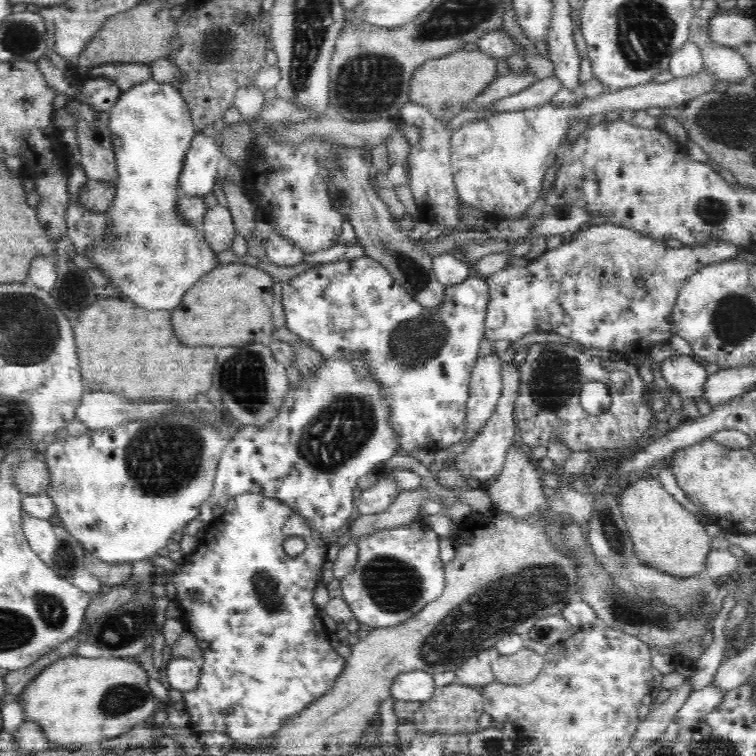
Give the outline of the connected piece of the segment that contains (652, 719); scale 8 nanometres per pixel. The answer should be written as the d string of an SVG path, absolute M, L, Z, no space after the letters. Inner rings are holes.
M687 676L682 685L670 691L668 700L662 704L656 704L653 711L640 721L630 747L635 751L642 750L664 734L668 725L676 720L678 710L686 703L690 694L690 679Z

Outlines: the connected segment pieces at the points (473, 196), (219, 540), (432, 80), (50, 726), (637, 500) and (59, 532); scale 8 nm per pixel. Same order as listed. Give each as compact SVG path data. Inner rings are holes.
M708 70L665 84L646 83L612 90L604 88L598 97L581 95L579 105L554 105L546 102L536 108L512 109L488 120L469 122L451 133L451 171L462 203L486 212L496 212L506 220L525 218L527 210L540 198L546 170L555 161L560 143L571 124L588 120L592 114L617 110L645 110L650 107L680 107L689 100L712 91L719 80Z
M252 492L241 493L226 502L222 516L214 518L200 536L199 546L193 554L185 557L182 563L183 567L172 575L172 583L176 588L175 596L179 607L183 610L186 618L186 627L194 632L197 639L206 638L210 642L210 648L202 652L202 662L200 670L199 683L195 689L184 693L183 701L185 710L189 716L189 726L196 732L222 732L228 735L229 740L234 740L240 746L252 746L260 738L274 736L276 731L286 726L286 720L294 718L300 712L306 710L310 704L315 703L320 696L324 696L332 687L335 686L340 674L347 664L346 657L340 655L335 645L333 635L324 626L322 618L319 616L319 610L312 596L316 592L316 587L321 580L322 567L328 561L328 543L324 534L317 534L316 531L308 527L304 518L289 510L288 506L278 499L268 499L266 496L253 494ZM288 536L300 536L306 543L306 550L294 558L290 558L284 551L284 542ZM189 590L196 590L197 594L192 599L188 596ZM229 706L230 711L226 714L222 711L223 707Z
M481 50L459 51L427 60L410 81L409 101L429 108L441 121L450 121L499 76L498 59Z
M72 655L56 660L38 673L19 695L25 722L35 722L40 725L46 740L54 747L79 748L84 744L94 744L123 735L129 729L143 721L152 719L159 709L159 701L154 698L149 689L149 676L133 657L97 657L86 658Z
M646 476L636 480L632 486L624 487L618 499L634 555L641 563L646 562L648 567L681 579L704 571L706 558L712 550L712 539L696 515L674 500L657 479Z
M24 513L23 533L27 537L32 551L58 576L71 582L84 592L100 592L104 589L101 582L84 565L85 549L81 547L80 542L68 534L64 526L56 521L35 519L33 516Z

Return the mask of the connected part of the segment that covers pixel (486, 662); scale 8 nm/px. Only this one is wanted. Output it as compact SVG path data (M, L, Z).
M496 647L479 652L476 656L467 659L467 661L455 670L458 682L469 687L485 687L496 681L496 677L491 669L491 664L498 660L501 654Z

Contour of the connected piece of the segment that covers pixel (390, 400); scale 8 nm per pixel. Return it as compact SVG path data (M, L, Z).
M361 256L352 260L340 260L336 262L328 262L318 265L317 267L307 269L304 272L293 277L291 280L281 283L282 306L286 318L285 327L296 336L306 346L311 346L314 350L320 352L322 360L332 360L332 358L340 358L348 352L355 352L359 360L363 360L367 364L367 370L370 371L370 376L375 382L382 387L383 395L390 409L390 427L398 437L398 447L410 454L416 449L431 450L436 452L439 449L449 448L452 444L462 440L464 434L466 415L466 404L468 402L469 384L471 380L471 372L475 365L475 360L478 358L479 344L485 337L486 316L488 305L491 302L490 288L487 285L485 277L472 275L464 282L446 285L444 296L446 302L440 308L432 308L427 310L416 302L408 291L394 280L394 277L388 272L388 269L374 260L370 256Z

